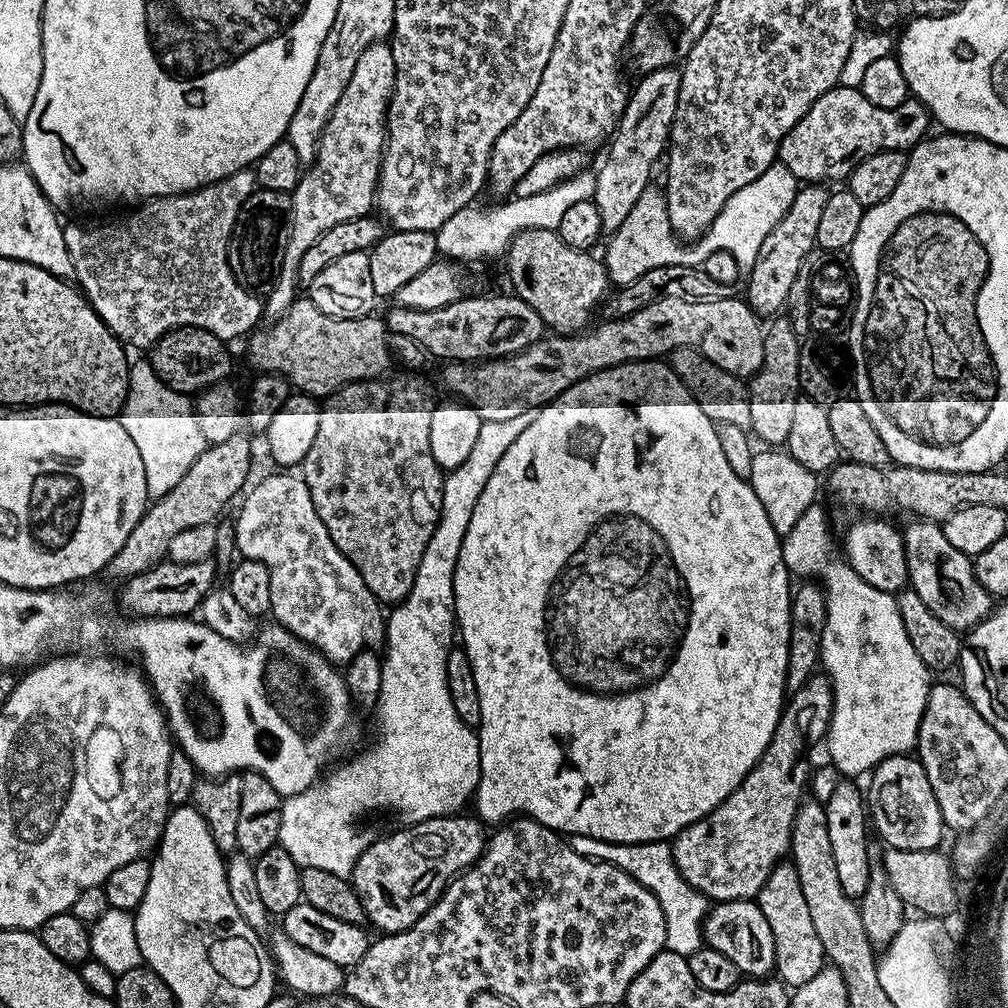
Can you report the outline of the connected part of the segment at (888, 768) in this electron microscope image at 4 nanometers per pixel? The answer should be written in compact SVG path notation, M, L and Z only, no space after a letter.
M908 754L887 756L872 769L870 779L868 792L866 788L866 808L875 835L877 832L887 847L923 852L941 847L940 839L946 833L946 825L938 810L938 798L934 798L930 778L926 778L926 770L919 759Z

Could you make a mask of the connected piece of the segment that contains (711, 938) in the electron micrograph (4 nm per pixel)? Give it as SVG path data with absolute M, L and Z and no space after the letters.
M755 899L713 903L704 917L702 940L707 947L726 954L726 958L730 958L745 977L764 978L775 969L774 934L770 934L770 922L766 922L766 914L762 914Z

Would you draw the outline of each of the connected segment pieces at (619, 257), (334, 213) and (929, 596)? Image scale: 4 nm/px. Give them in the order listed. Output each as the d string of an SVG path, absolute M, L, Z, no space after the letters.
M771 164L758 179L750 182L750 186L742 186L742 190L738 190L738 194L734 194L730 202L722 206L718 218L714 218L714 222L699 240L684 247L670 226L663 191L659 187L649 186L640 195L622 226L611 233L609 240L612 241L608 244L608 260L606 259L608 279L613 285L621 286L634 282L640 275L655 267L675 264L700 266L706 257L718 250L729 252L741 270L750 269L754 266L754 258L758 258L758 250L762 250L762 242L766 242L766 234L770 234L770 230L778 226L782 214L790 210L790 202L794 202L797 191L796 176L790 174L784 164Z
M377 42L366 46L362 54L358 54L358 63L354 65L354 74L350 74L350 82L346 82L346 90L342 90L342 98L338 98L338 106L330 114L326 126L320 135L316 147L316 158L303 169L296 189L291 192L292 208L288 212L288 235L284 237L286 250L282 258L280 273L275 284L267 289L266 299L262 304L265 317L275 318L284 315L289 306L298 299L298 262L302 262L302 254L318 242L318 238L330 226L338 226L342 222L350 222L359 216L369 215L374 208L376 184L380 180L380 160L384 156L386 139L386 117L388 115L388 97L392 95L392 87L396 81L396 63L391 43Z
M923 518L913 521L909 528L903 529L911 591L916 592L928 609L946 622L946 626L961 634L967 633L991 614L994 597L978 582L973 557L958 550L958 546L950 546L943 527L937 521Z

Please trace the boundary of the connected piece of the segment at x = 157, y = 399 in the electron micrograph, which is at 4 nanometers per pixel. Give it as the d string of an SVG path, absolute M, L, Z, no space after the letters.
M147 359L131 365L128 370L128 394L124 397L124 407L118 419L126 426L126 434L130 434L134 446L138 446L138 454L142 454L142 466L146 470L146 490L149 497L159 498L170 494L174 486L190 466L194 466L194 458L202 454L206 447L202 438L202 430L198 430L198 418L195 411L184 409L183 395L167 388L156 377L151 363Z

